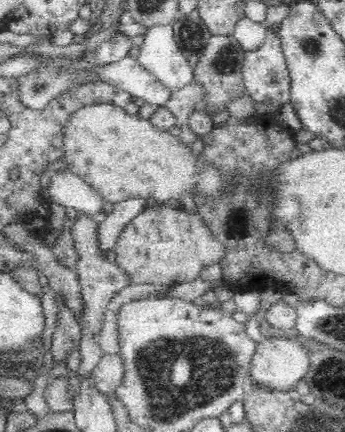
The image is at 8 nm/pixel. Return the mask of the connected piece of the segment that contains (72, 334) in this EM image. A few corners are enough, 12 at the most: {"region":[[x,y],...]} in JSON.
{"region":[[54,293],[53,361],[66,362],[82,341],[65,293]]}

